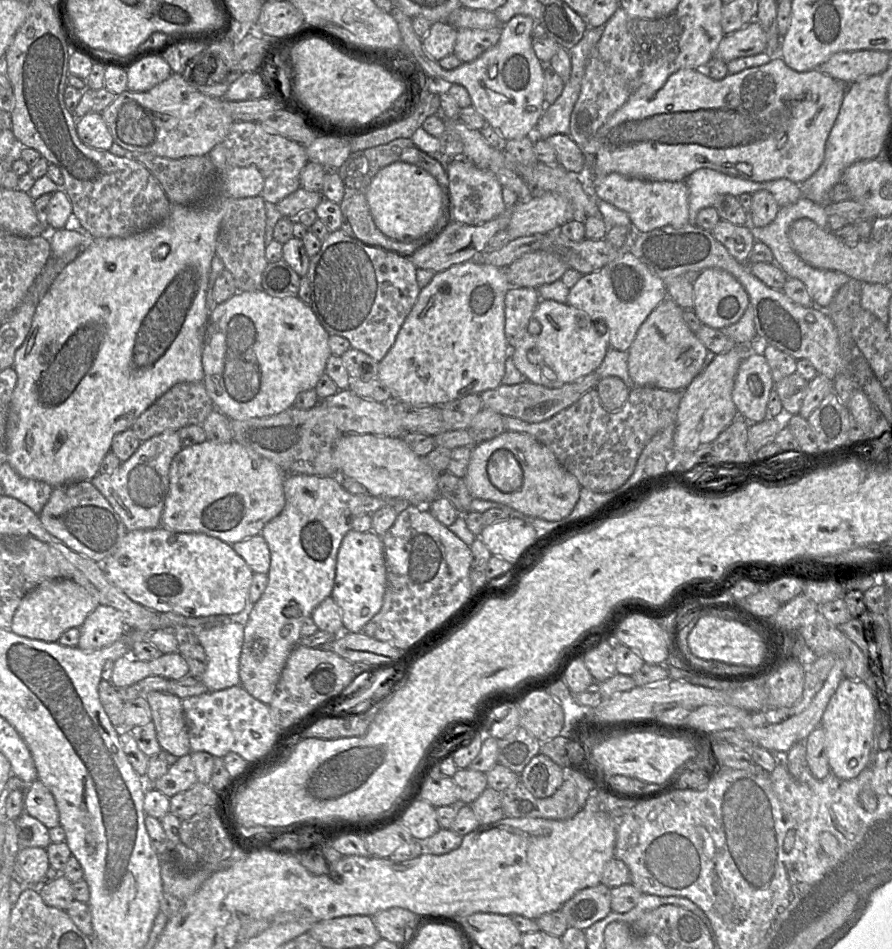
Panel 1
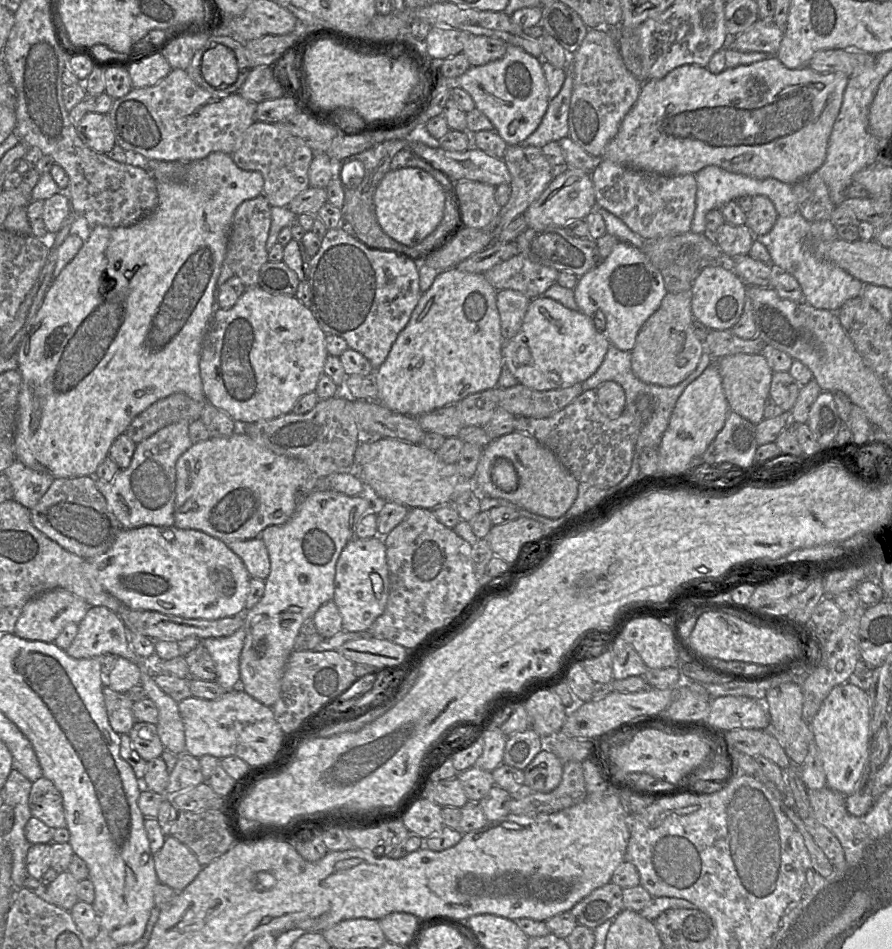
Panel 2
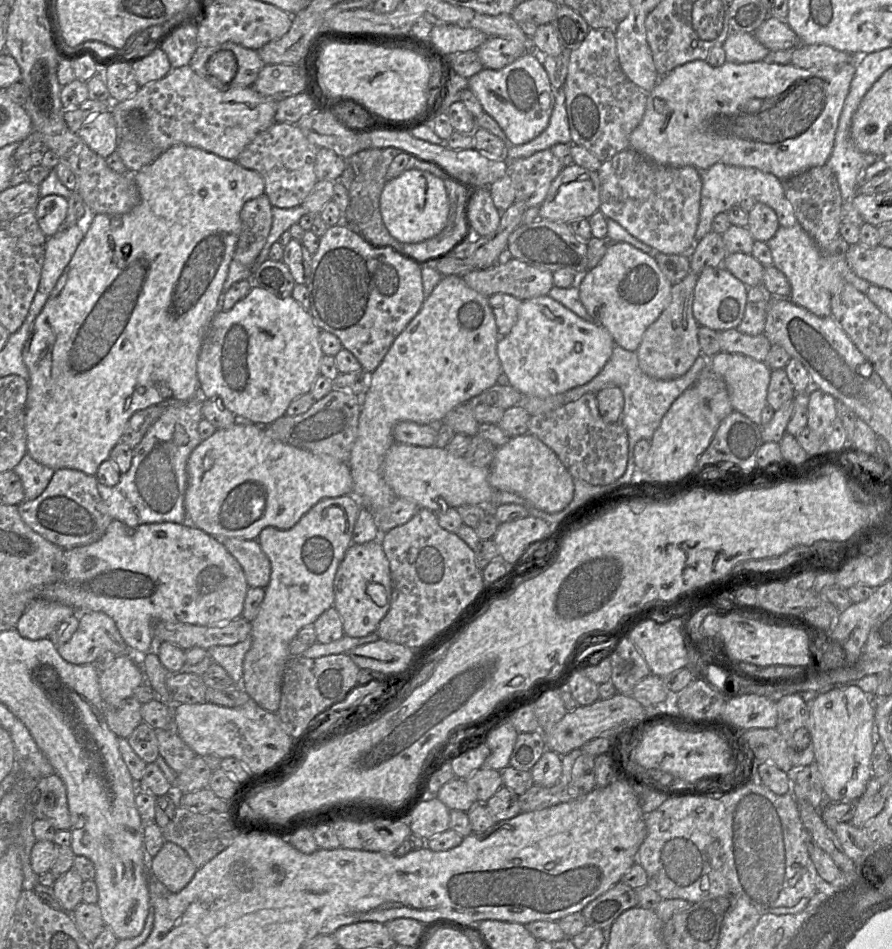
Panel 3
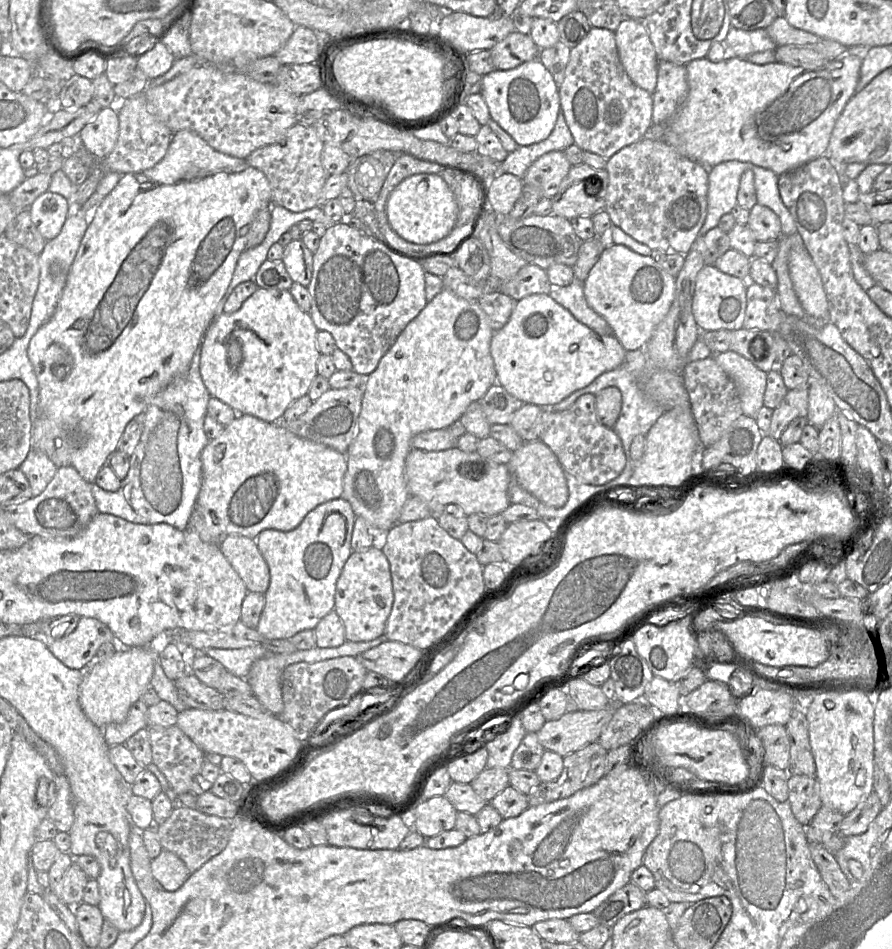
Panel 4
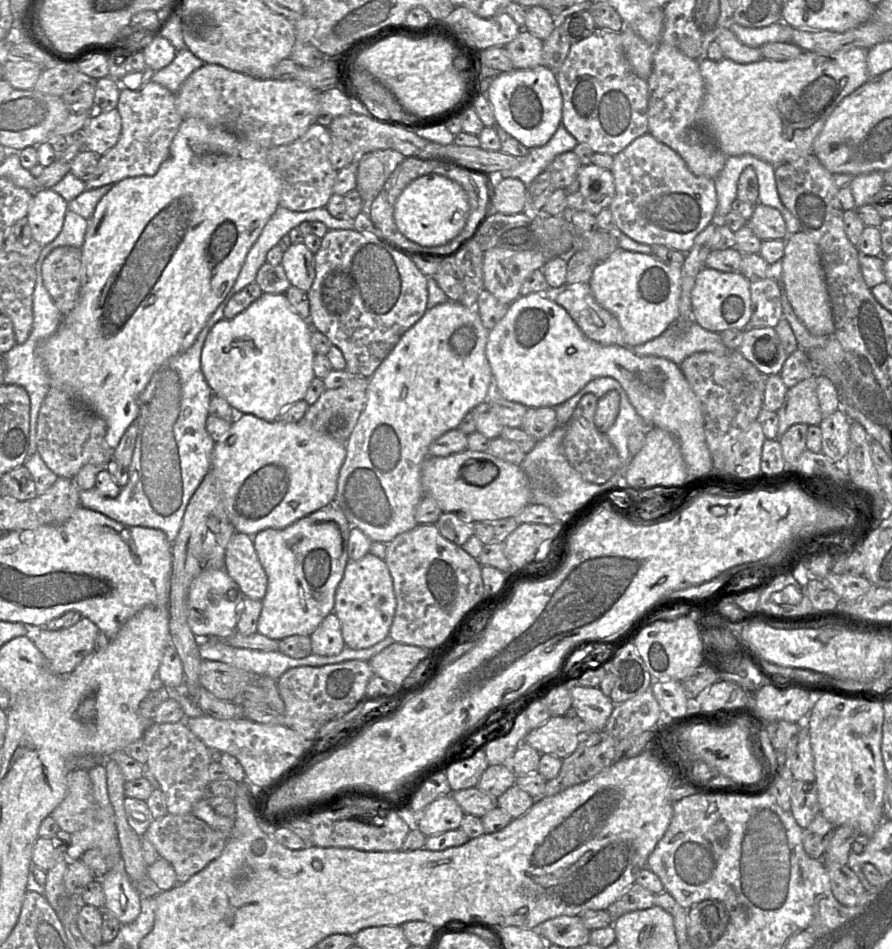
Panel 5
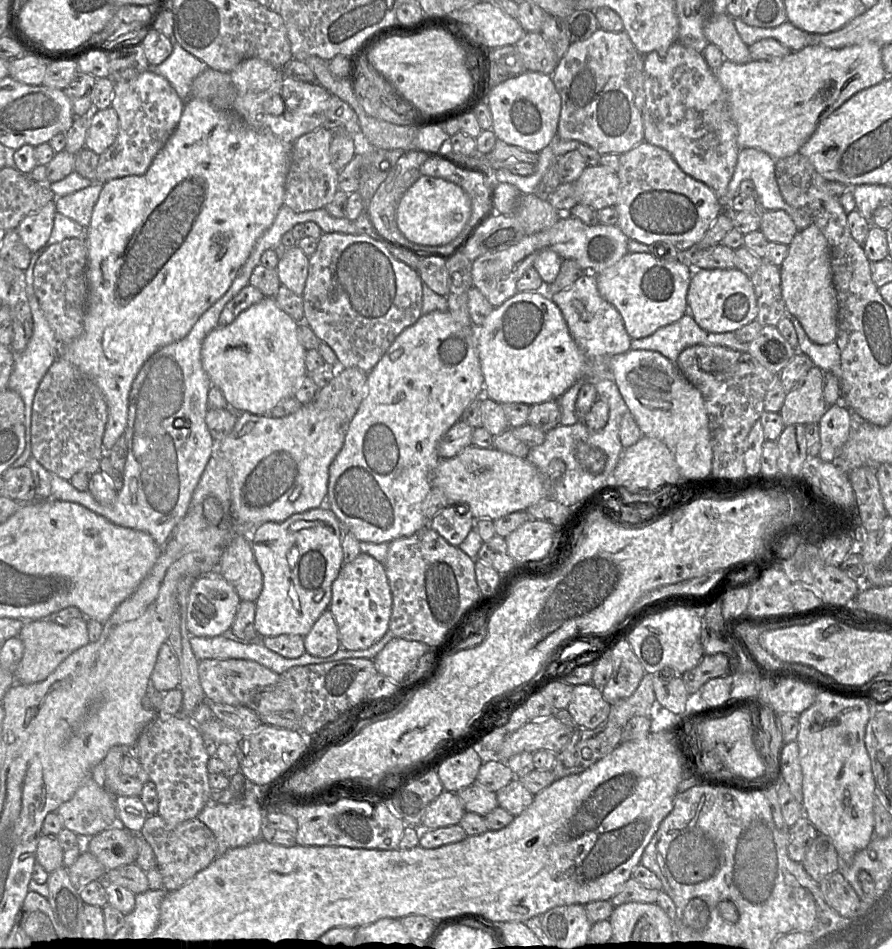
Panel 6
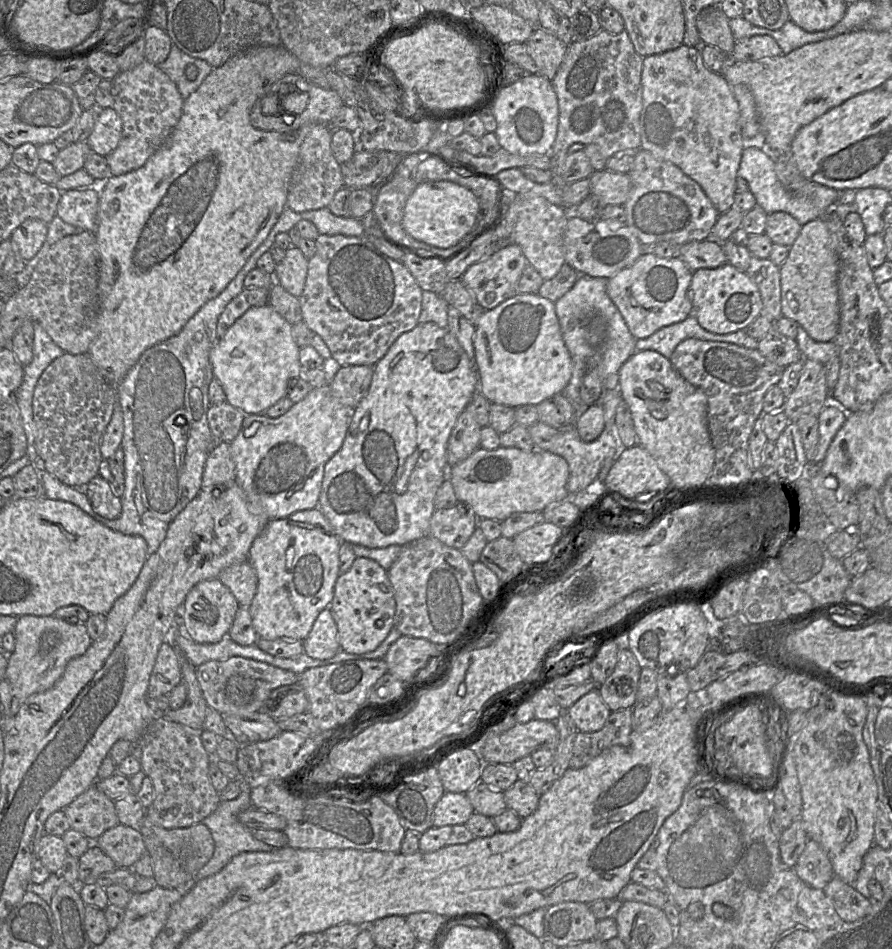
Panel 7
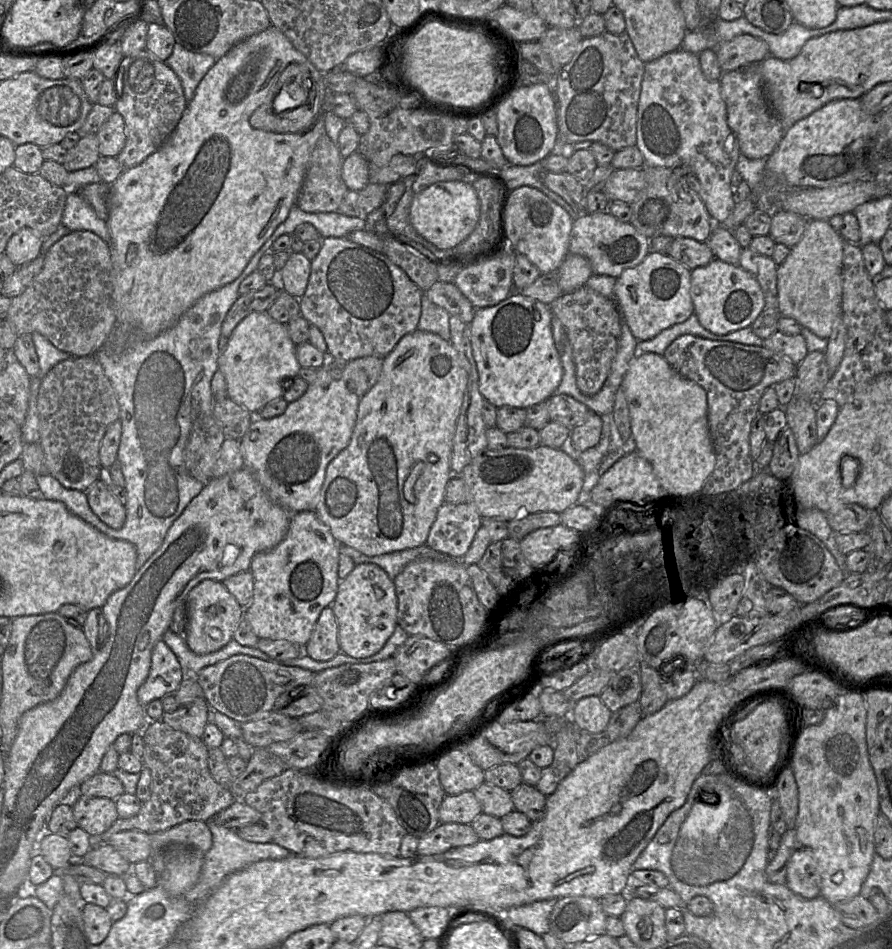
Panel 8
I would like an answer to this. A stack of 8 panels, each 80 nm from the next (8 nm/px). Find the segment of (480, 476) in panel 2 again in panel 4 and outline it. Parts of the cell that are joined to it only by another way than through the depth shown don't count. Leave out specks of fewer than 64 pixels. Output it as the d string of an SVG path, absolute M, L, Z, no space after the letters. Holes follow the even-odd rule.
M541 440L524 441L512 452L511 459L506 465L513 480L542 503L551 507L561 507L567 502L568 486L565 471L553 451Z

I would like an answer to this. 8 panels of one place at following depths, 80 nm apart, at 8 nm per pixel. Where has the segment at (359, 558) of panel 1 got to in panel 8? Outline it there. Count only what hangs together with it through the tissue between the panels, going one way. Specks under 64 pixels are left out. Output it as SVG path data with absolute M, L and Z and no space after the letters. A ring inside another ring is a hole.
M373 563L356 564L354 569L339 581L336 597L330 606L337 622L340 651L354 658L366 658L380 651L397 626L397 596L395 585L388 574Z

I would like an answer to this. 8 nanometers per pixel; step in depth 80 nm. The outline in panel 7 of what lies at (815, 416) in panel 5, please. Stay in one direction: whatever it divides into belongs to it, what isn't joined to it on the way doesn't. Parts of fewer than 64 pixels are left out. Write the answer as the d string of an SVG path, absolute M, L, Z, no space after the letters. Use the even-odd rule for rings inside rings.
M805 359L798 384L785 399L782 411L790 422L795 422L803 415L818 416L828 403L825 365Z

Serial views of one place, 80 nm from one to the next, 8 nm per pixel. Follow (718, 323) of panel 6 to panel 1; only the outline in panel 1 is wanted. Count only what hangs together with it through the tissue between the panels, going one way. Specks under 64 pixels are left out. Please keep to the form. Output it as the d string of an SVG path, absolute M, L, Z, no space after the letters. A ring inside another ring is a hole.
M707 268L700 272L693 283L694 307L702 325L721 330L735 324L750 305L749 296L742 284L729 272L719 268Z

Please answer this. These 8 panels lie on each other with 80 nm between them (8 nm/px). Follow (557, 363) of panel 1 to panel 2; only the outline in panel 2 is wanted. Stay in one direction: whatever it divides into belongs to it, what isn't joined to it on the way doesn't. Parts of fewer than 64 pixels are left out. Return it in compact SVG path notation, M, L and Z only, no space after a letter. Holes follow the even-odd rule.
M544 296L531 299L519 332L505 341L502 347L503 364L519 384L537 391L562 389L584 382L601 366L611 345L608 338L596 330L587 315Z

